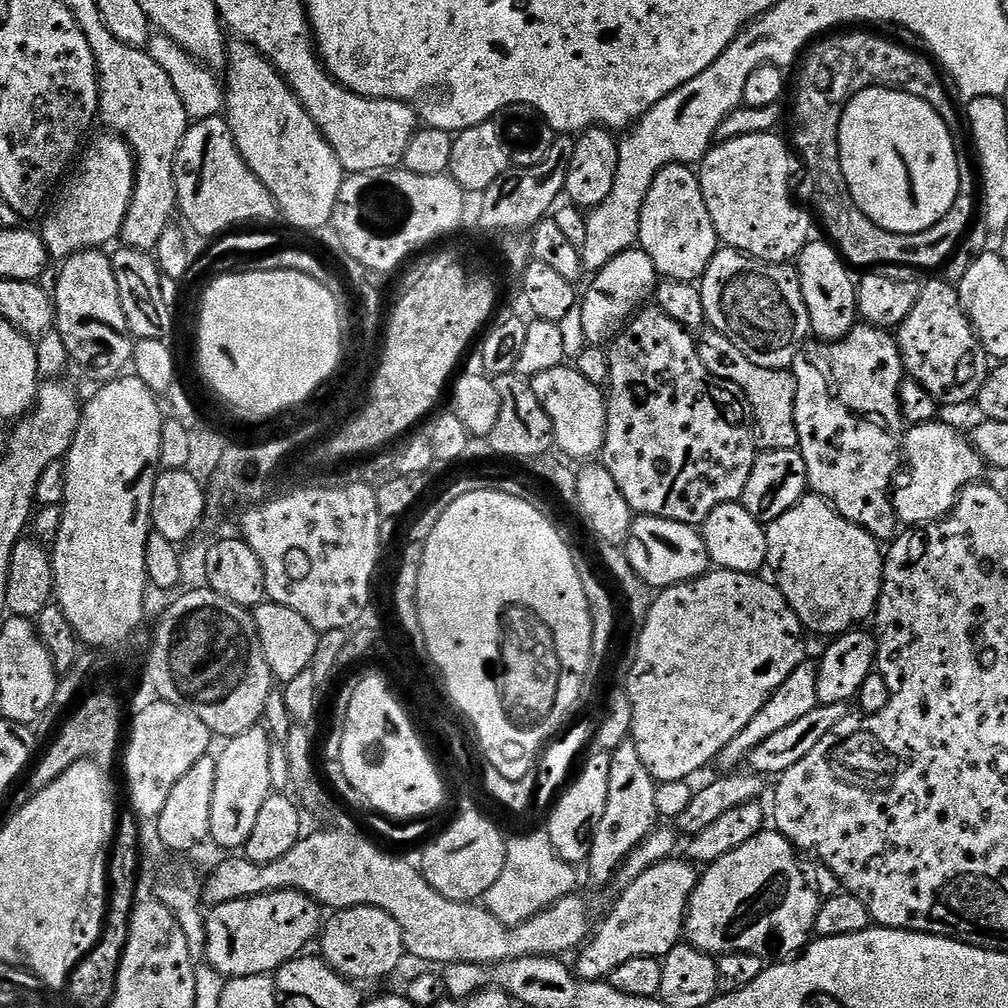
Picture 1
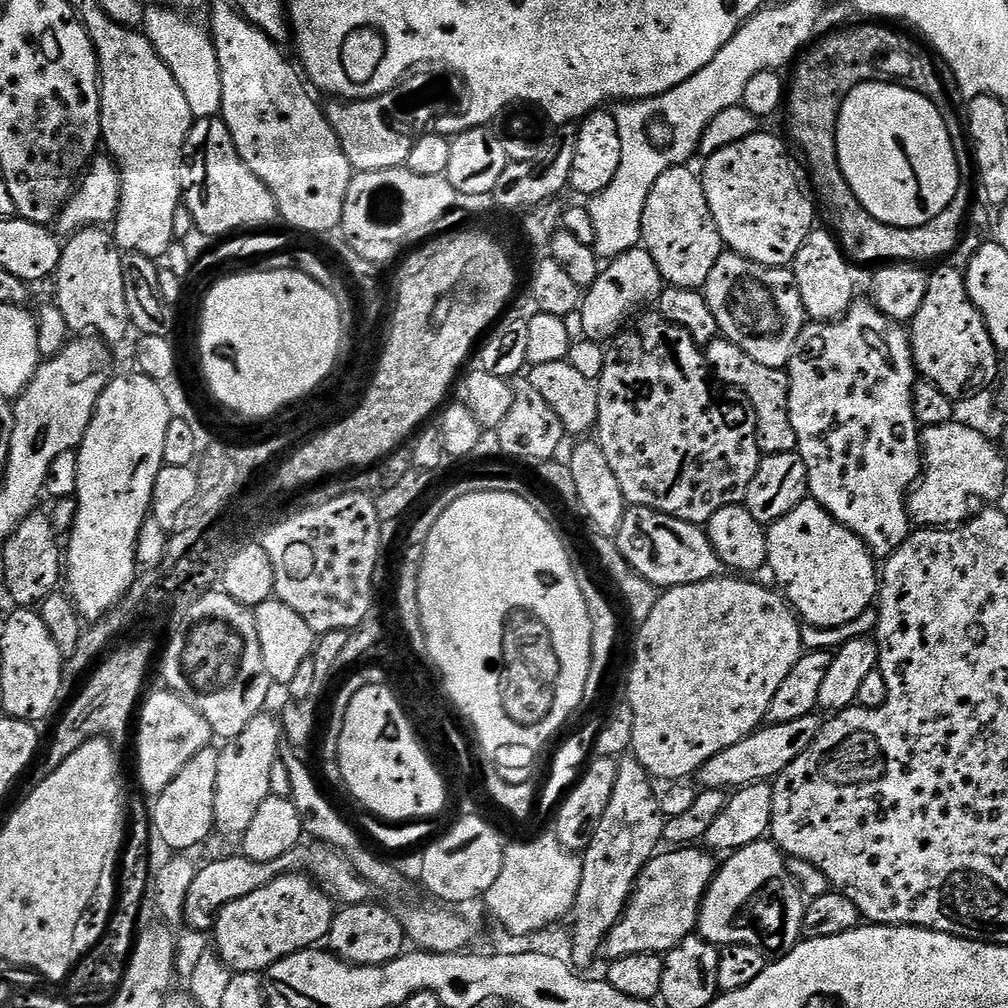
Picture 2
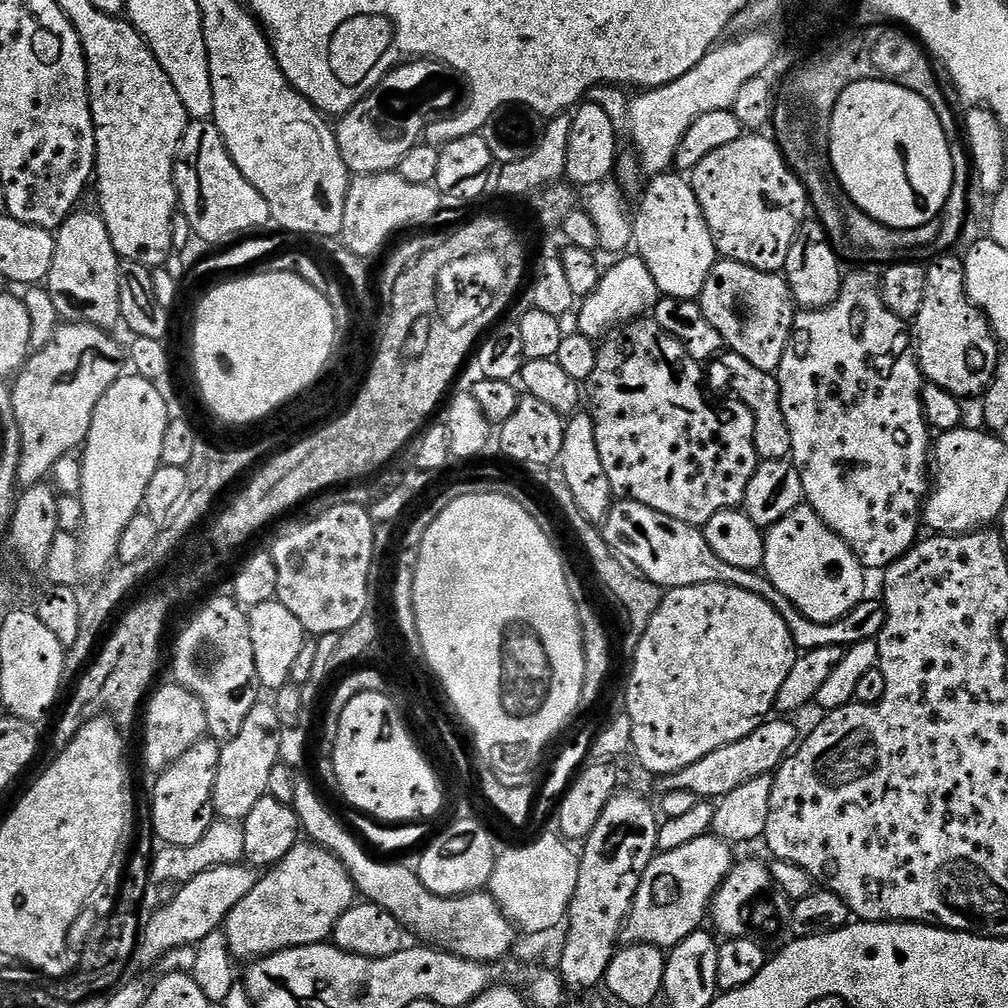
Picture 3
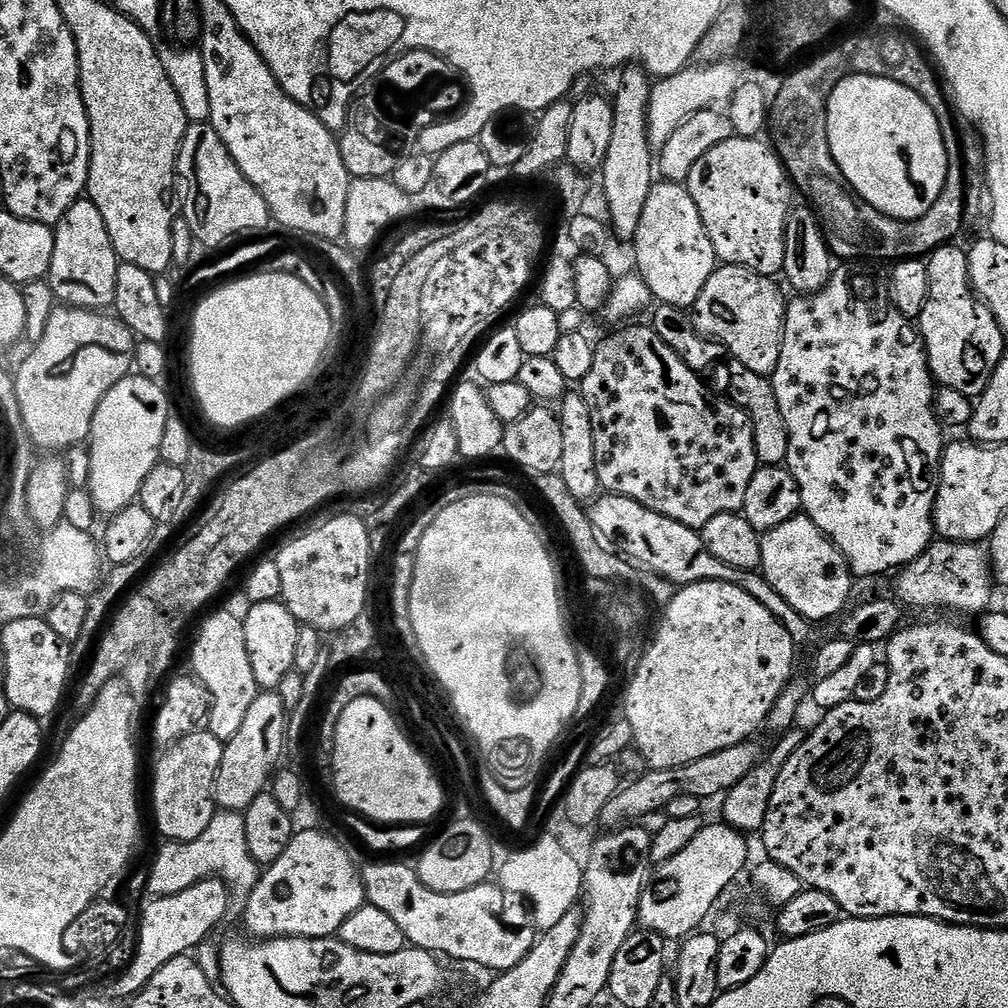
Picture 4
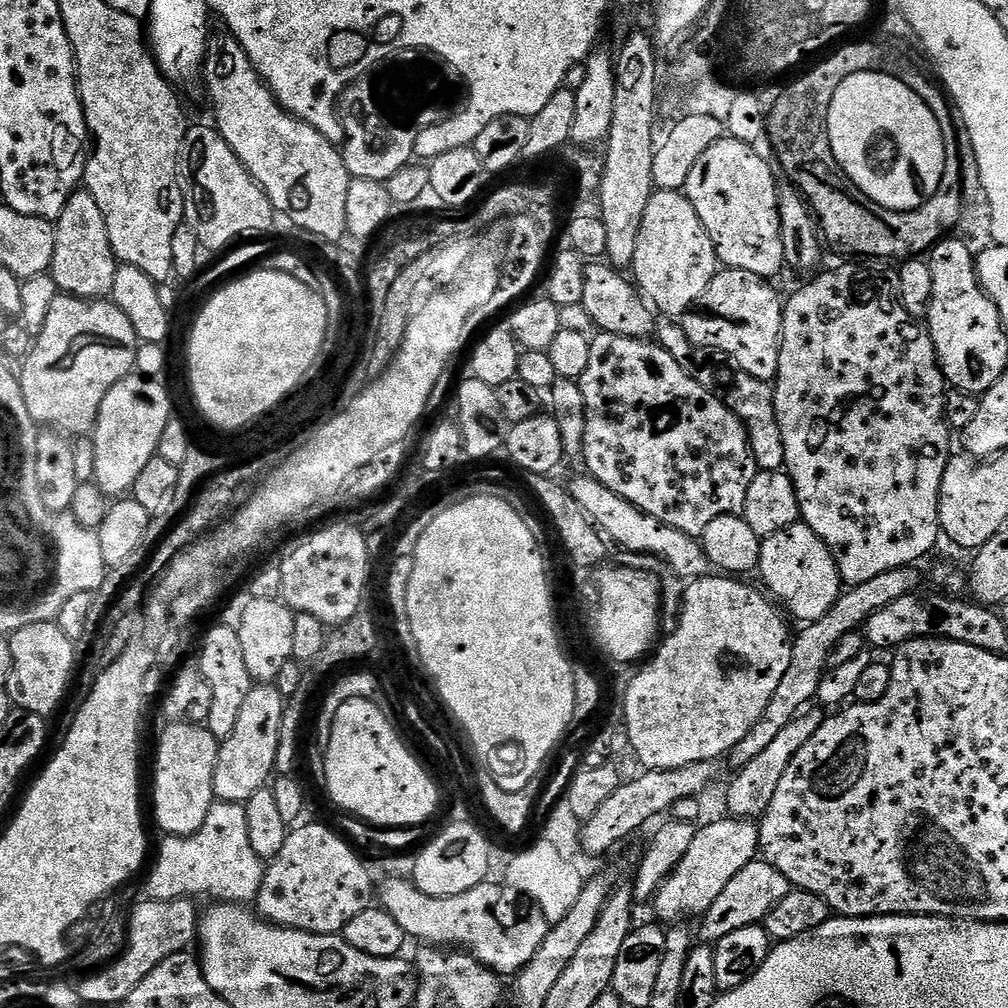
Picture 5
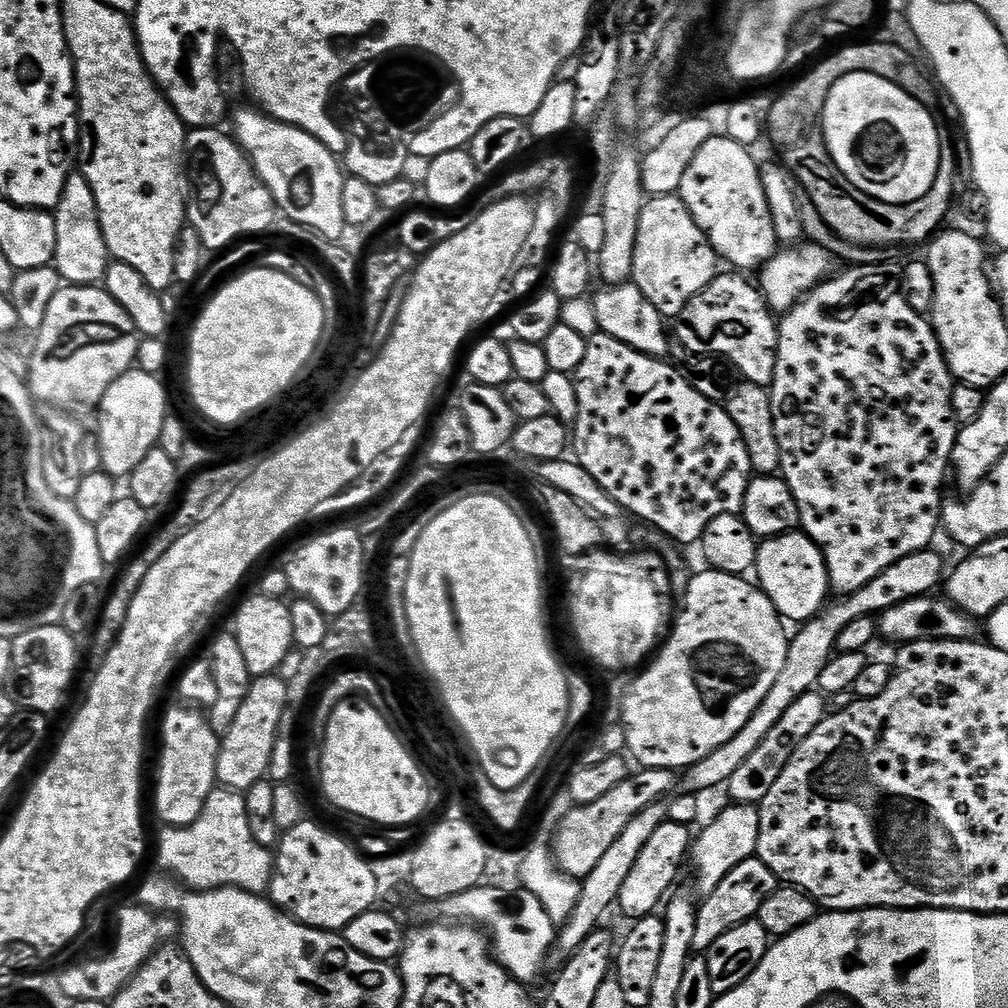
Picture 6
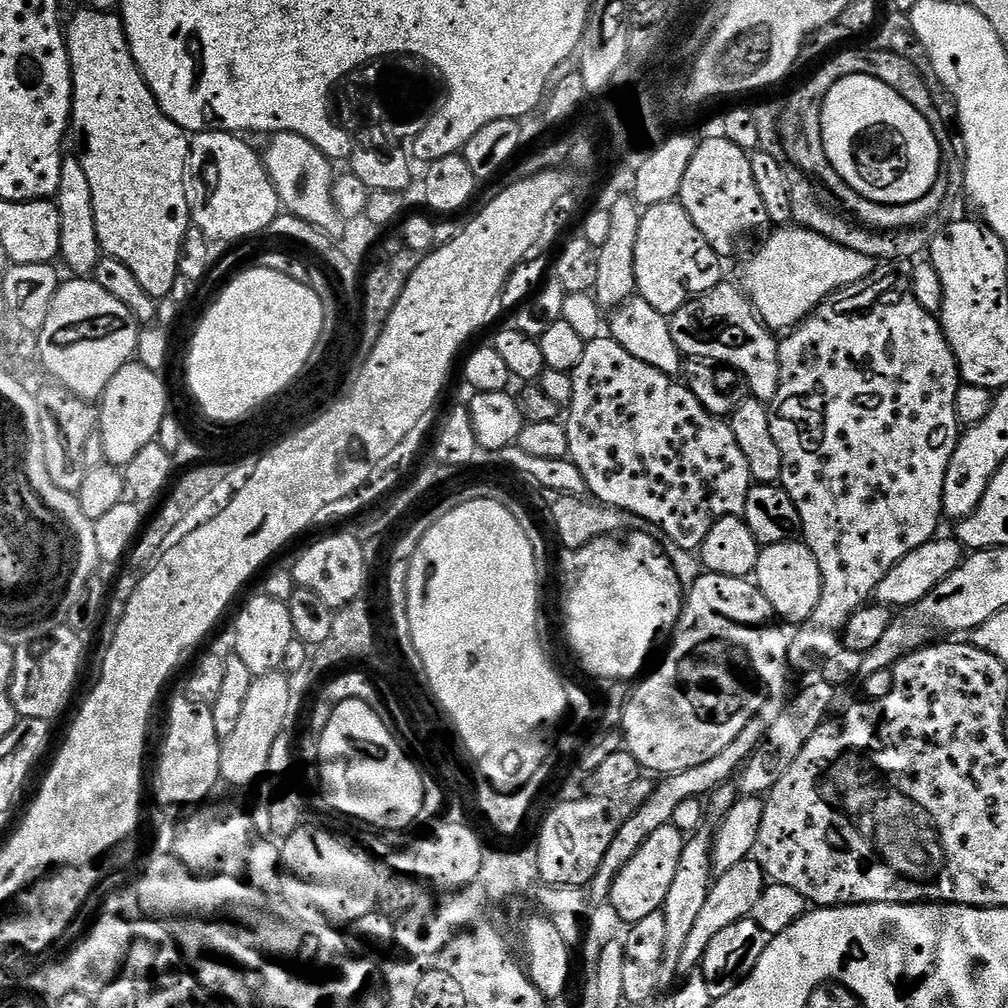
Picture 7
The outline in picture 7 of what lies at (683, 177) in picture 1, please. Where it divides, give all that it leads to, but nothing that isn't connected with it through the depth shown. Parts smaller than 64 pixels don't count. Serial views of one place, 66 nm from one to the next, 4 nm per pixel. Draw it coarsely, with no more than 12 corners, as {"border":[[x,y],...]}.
{"border":[[678,202],[643,209],[636,291],[671,318],[721,283]]}

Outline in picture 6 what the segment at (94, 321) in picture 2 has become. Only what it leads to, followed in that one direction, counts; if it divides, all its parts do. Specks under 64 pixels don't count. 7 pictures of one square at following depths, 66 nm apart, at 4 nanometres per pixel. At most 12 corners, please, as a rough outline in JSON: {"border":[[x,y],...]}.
{"border":[[83,171],[62,186],[54,267],[99,285],[110,263]]}

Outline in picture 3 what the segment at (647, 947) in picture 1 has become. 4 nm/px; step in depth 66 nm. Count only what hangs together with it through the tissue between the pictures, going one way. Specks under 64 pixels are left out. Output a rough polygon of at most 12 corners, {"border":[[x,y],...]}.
{"border":[[709,834],[642,874],[629,944],[671,950],[701,931],[734,867]]}

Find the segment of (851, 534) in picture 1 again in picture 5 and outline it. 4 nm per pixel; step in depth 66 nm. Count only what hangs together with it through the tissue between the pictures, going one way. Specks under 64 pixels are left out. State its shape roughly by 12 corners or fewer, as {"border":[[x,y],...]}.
{"border":[[802,522],[761,543],[758,576],[787,615],[822,618],[842,591]]}

